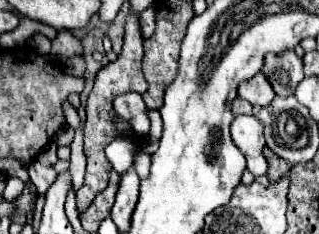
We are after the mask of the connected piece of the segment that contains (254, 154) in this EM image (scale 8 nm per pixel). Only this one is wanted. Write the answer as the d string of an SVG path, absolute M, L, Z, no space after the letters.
M237 115L231 123L231 137L233 137L233 143L245 155L247 169L255 177L265 175L267 161L263 157L263 147L265 147L263 123L255 115Z

